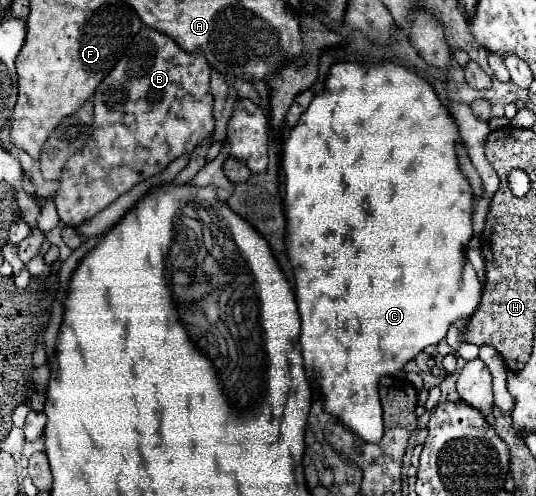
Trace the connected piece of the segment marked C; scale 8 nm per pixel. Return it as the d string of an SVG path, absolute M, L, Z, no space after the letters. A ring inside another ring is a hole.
M334 64L330 68L324 90L314 96L306 112L300 116L298 124L290 130L284 140L282 150L282 172L284 172L284 216L286 216L286 256L290 260L294 282L296 282L296 302L302 316L302 336L300 336L300 352L304 358L306 376L314 394L322 400L322 408L326 414L334 416L340 424L350 428L362 440L370 444L380 444L384 438L384 414L380 406L378 382L382 376L396 376L404 370L404 366L424 348L438 344L448 328L460 320L474 314L482 284L476 276L474 266L466 260L464 248L472 238L472 188L468 180L462 176L454 144L458 140L458 128L450 116L450 112L438 100L434 88L418 78L414 72L396 64L380 64L380 66L360 66L360 64Z

